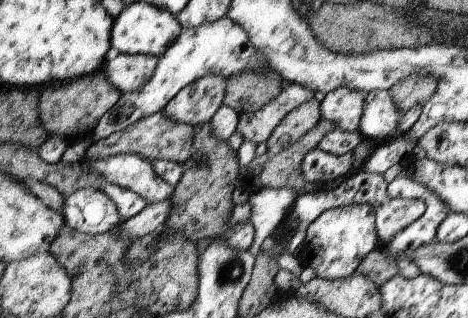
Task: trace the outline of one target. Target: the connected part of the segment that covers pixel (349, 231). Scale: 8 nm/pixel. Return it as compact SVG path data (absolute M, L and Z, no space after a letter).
M366 203L348 205L324 211L306 229L304 241L310 255L308 267L314 269L316 278L336 280L349 277L357 272L360 263L375 249L381 246L375 227L374 209Z

